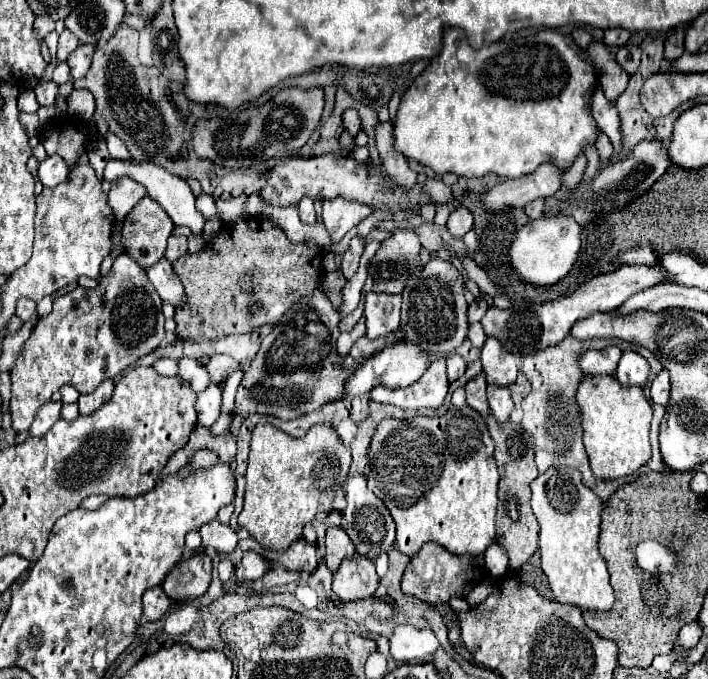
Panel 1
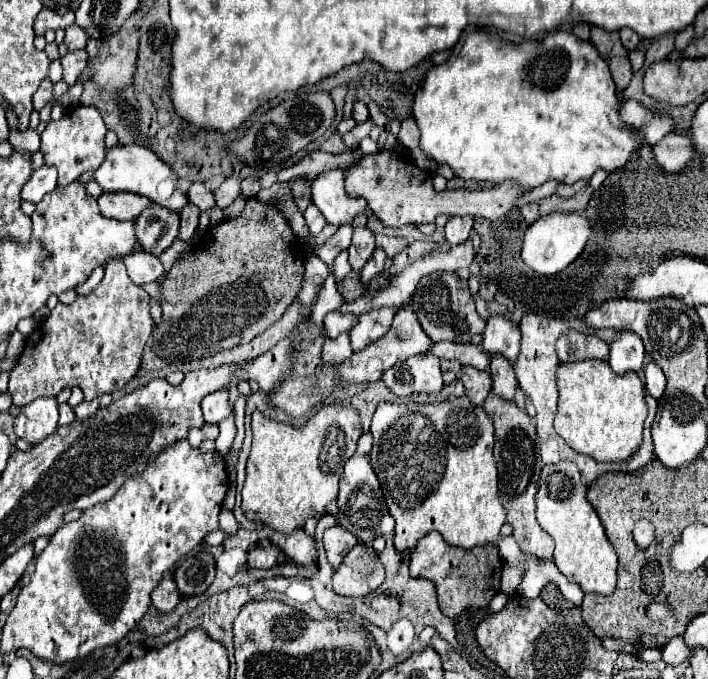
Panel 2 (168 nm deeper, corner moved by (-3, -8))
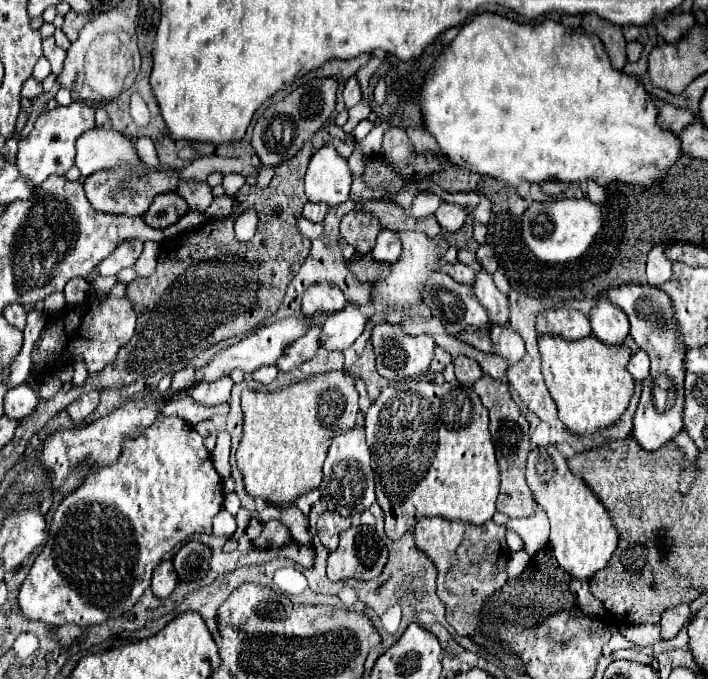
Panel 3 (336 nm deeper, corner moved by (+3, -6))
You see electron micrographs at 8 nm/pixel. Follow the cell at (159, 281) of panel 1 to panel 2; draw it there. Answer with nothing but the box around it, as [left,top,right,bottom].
[122,250,164,286]

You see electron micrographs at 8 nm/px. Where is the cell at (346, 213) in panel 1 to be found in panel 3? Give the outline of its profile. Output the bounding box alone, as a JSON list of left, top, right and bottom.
[304,146,352,208]

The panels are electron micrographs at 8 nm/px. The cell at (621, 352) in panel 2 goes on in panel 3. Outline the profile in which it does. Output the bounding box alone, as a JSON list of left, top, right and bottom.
[590,296,630,346]

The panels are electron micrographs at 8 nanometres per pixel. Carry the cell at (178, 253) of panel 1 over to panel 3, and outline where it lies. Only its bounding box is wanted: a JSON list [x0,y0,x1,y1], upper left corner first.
[176,180,212,212]

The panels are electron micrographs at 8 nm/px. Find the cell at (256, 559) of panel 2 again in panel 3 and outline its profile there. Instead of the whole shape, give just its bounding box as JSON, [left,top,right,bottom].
[252,522,288,550]

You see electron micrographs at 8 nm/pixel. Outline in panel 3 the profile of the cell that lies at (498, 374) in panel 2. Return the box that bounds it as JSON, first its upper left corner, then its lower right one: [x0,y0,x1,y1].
[490,326,526,366]

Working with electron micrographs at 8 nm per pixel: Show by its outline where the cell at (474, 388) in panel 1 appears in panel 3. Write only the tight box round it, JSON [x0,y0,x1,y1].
[454,356,482,386]

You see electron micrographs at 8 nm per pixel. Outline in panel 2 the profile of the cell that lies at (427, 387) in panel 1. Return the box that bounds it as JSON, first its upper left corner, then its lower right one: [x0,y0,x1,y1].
[382,354,444,396]

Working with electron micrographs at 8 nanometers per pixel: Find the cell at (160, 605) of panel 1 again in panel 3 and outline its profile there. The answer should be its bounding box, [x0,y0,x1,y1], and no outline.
[150,560,178,598]

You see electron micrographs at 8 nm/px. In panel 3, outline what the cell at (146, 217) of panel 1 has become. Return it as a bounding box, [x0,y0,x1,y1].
[144,192,188,228]

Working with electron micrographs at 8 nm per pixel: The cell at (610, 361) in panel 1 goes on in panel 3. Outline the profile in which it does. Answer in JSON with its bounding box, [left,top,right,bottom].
[538,308,592,340]

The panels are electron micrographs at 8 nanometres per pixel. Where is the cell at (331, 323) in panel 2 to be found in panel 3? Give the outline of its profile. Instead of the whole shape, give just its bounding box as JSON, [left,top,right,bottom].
[302,284,348,316]

